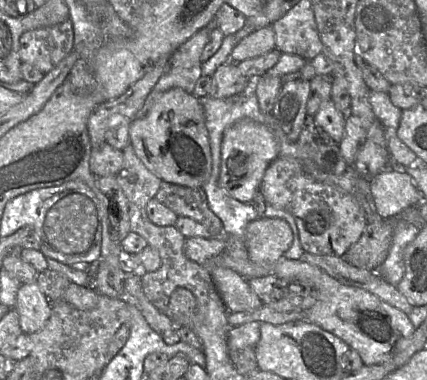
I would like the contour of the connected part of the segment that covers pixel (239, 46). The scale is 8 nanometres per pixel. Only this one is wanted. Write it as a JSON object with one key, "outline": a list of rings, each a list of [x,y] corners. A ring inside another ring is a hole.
{"outline":[[[271,25],[255,30],[243,37],[233,48],[231,60],[240,63],[276,49],[275,33]]]}

